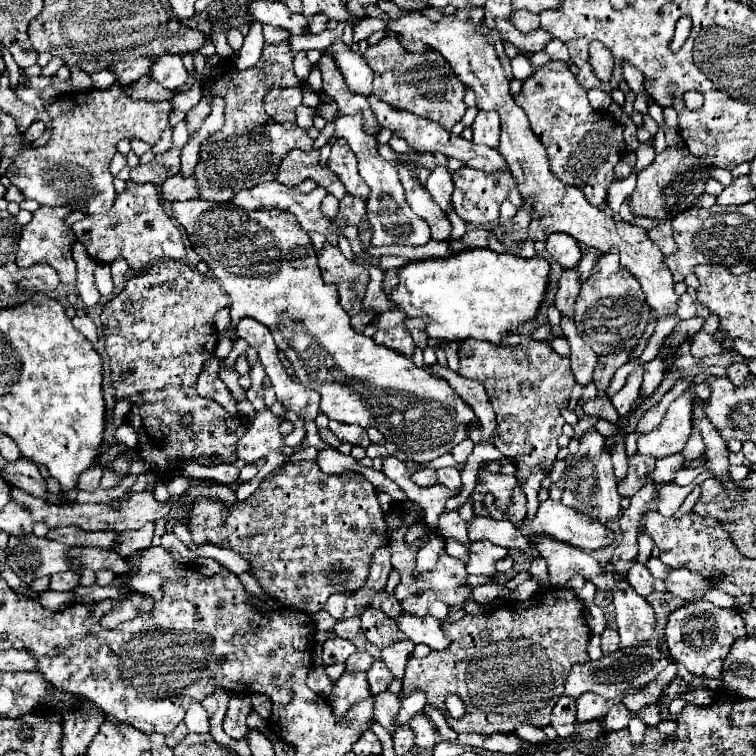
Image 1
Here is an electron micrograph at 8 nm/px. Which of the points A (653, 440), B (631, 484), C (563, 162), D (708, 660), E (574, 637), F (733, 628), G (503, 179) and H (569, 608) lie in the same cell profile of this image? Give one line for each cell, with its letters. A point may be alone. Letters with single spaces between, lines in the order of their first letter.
A
B
C
D F
E H
G

